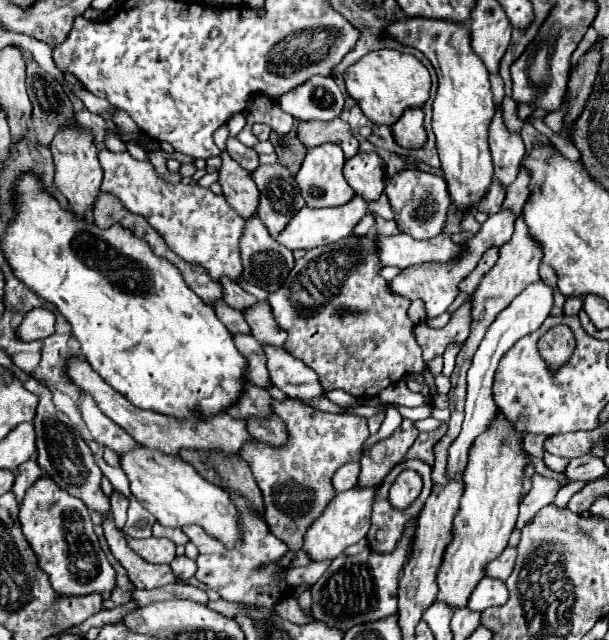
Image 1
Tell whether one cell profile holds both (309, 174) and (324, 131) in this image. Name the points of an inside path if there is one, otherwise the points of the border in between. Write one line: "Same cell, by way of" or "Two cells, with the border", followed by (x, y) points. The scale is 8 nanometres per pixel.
Two cells, with the border (308, 149), (316, 148), (317, 146), (320, 146), (324, 143), (333, 143), (341, 147), (341, 150), (343, 150), (344, 155), (346, 156), (346, 159)

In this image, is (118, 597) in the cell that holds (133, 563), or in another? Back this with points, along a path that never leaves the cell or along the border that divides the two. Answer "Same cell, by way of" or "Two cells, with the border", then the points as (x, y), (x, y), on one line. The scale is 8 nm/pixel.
Two cells, with the border (104, 536), (111, 549), (111, 554), (127, 570), (132, 585), (135, 585), (136, 589)

